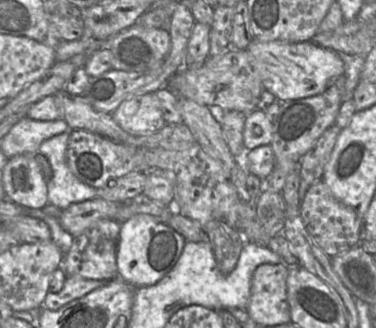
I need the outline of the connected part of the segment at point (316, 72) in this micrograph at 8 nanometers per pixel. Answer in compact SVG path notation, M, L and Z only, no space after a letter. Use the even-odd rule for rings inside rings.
M254 39L247 47L251 65L259 75L263 88L272 93L279 101L288 101L315 96L323 93L345 71L341 55L333 50L325 49L313 42L259 41Z

